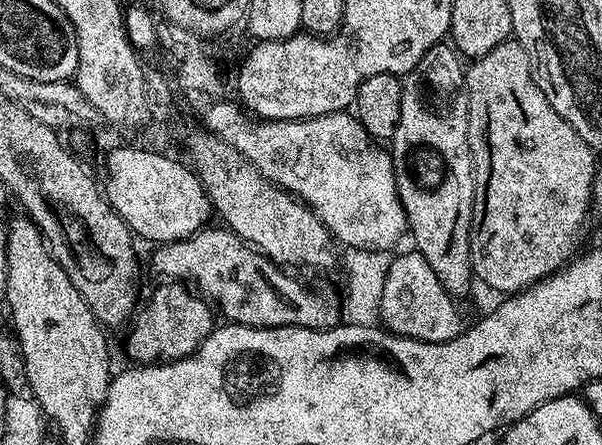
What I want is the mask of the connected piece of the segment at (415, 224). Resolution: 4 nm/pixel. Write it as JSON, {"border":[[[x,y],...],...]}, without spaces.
{"border":[[[444,41],[433,45],[413,65],[413,69],[402,76],[403,92],[401,93],[401,117],[395,130],[395,136],[389,141],[389,154],[391,164],[395,166],[395,180],[397,181],[397,193],[401,205],[407,214],[407,225],[409,228],[409,239],[412,239],[414,250],[419,251],[429,261],[429,269],[437,273],[437,281],[441,281],[443,288],[453,297],[460,297],[473,284],[473,272],[471,270],[471,218],[473,217],[473,205],[475,204],[475,164],[471,162],[471,146],[469,145],[469,117],[467,116],[467,77],[464,64],[450,42]]]}

